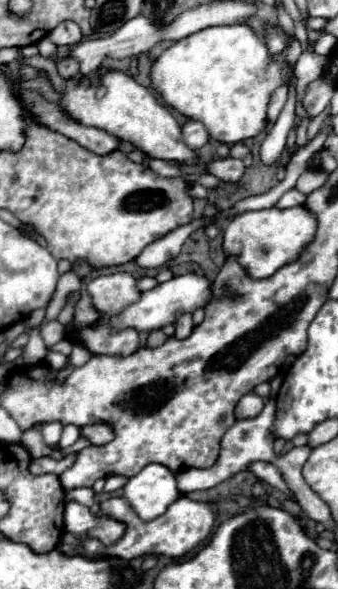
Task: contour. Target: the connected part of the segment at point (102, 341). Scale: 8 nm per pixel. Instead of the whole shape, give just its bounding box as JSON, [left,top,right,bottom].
[81,325,139,355]

